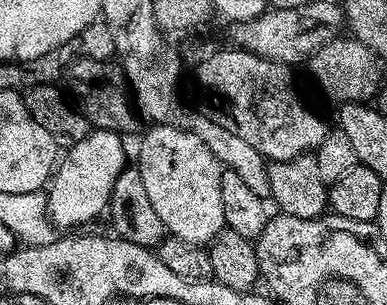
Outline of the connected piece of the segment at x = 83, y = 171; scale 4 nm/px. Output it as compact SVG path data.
M95 129L80 143L69 146L53 172L46 193L48 215L55 228L71 230L68 228L88 223L107 210L113 187L128 163L122 141L121 134Z

